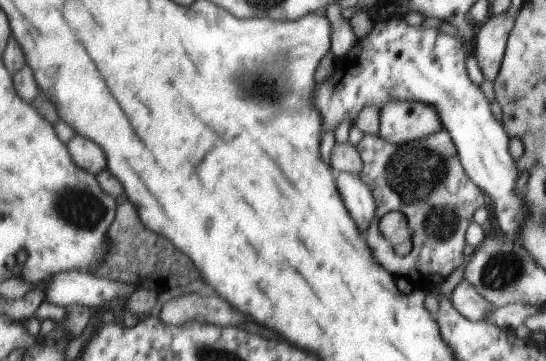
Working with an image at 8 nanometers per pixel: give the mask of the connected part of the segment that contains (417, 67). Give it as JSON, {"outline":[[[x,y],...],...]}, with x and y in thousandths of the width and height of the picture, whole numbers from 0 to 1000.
{"outline":[[[714,47],[707,58],[683,61],[681,86],[674,97],[654,111],[630,158],[615,161],[610,208],[581,233],[584,241],[575,247],[577,266],[570,271],[570,291],[581,299],[593,352],[599,352],[593,355],[593,371],[601,363],[612,366],[634,332],[641,355],[650,349],[652,330],[672,294],[690,299],[694,313],[718,280],[762,280],[775,291],[795,294],[806,313],[813,363],[826,374],[828,393],[841,418],[855,490],[899,546],[899,557],[905,560],[908,612],[919,629],[919,640],[949,662],[960,634],[962,612],[971,601],[969,568],[962,546],[949,540],[943,524],[954,482],[951,457],[934,429],[934,402],[930,402],[934,380],[927,368],[927,349],[901,319],[881,241],[870,235],[853,202],[850,169],[853,169],[853,141],[839,100],[817,97],[799,75],[780,80],[771,69],[745,69],[740,50]]]}

